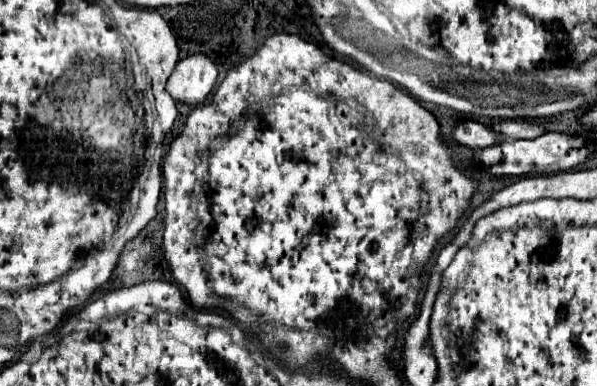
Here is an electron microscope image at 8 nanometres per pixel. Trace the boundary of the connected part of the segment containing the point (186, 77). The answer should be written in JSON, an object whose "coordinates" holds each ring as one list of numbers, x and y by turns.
{"coordinates":[[205,54,179,60,167,80,167,92,175,102,199,106,217,82,217,68]]}

